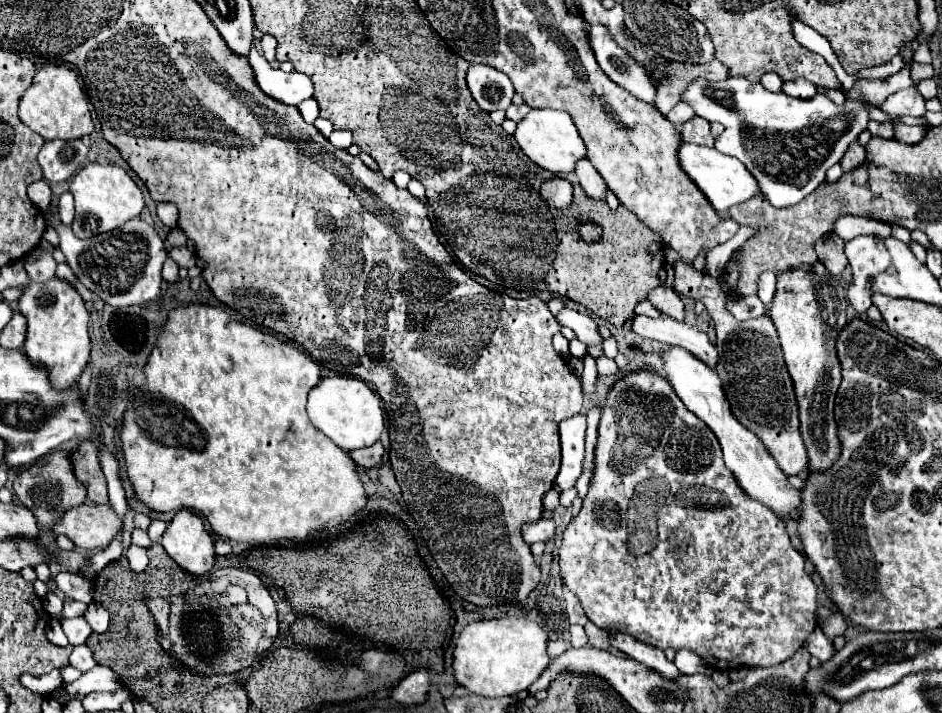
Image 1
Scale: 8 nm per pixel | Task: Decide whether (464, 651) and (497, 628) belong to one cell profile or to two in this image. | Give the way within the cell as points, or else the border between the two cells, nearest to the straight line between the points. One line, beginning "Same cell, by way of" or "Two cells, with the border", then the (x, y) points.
Same cell, by way of (477, 638)

